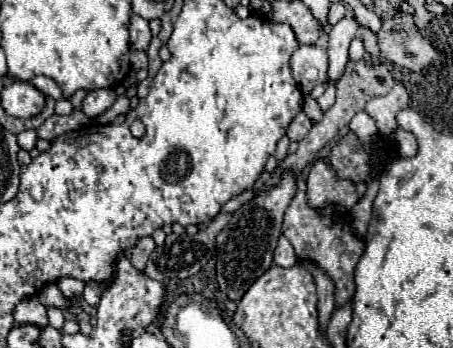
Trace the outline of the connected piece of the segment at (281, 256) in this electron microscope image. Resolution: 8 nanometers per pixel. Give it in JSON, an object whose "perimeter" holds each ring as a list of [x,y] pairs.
{"perimeter":[[[281,235],[279,245],[275,249],[275,265],[279,267],[293,267],[297,263],[297,255],[293,251],[293,245]]]}

